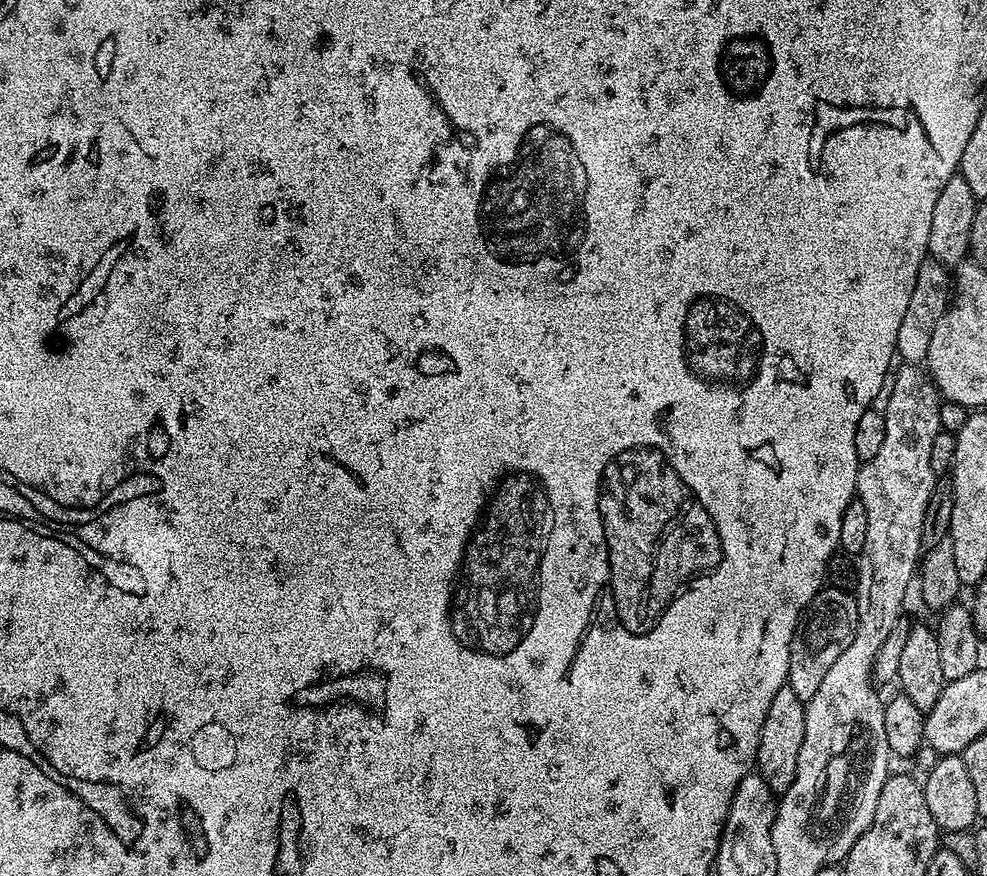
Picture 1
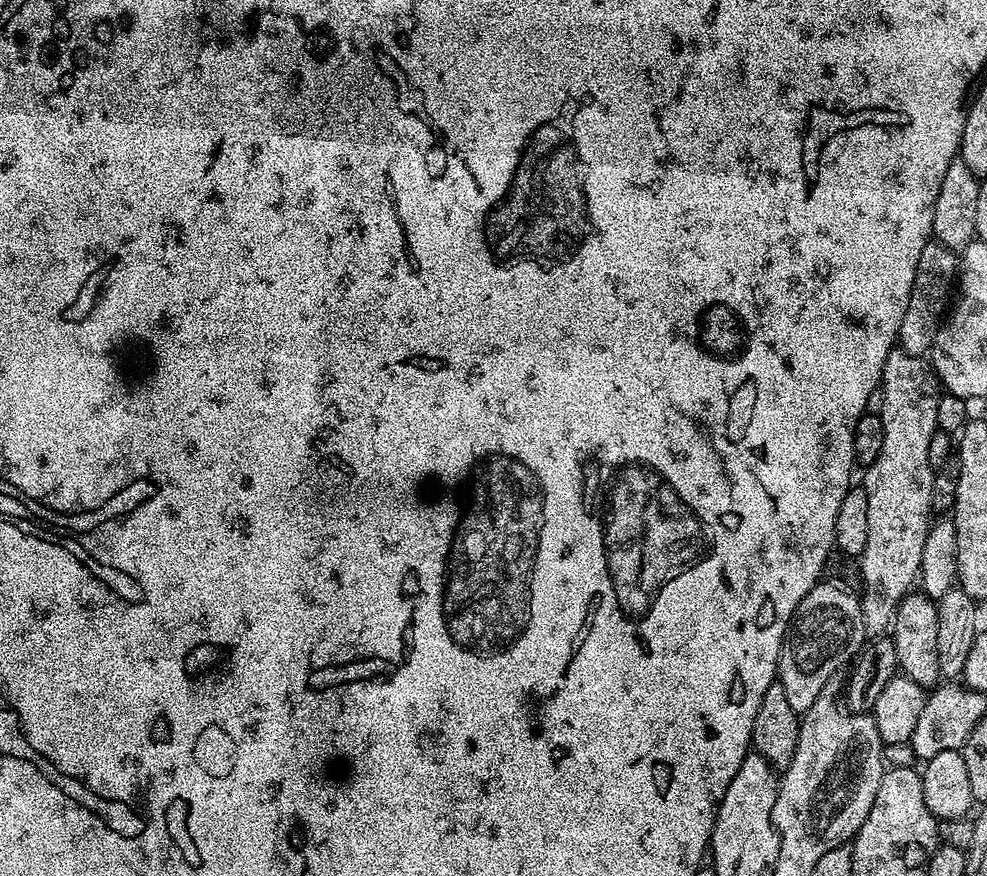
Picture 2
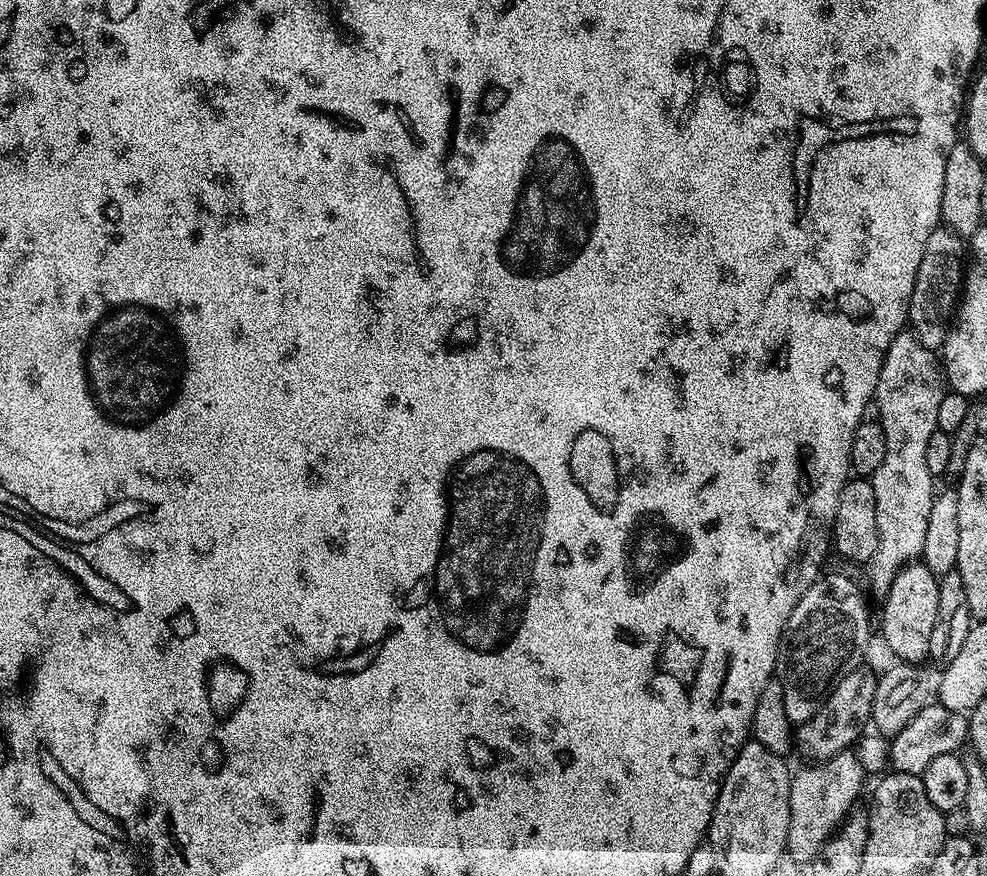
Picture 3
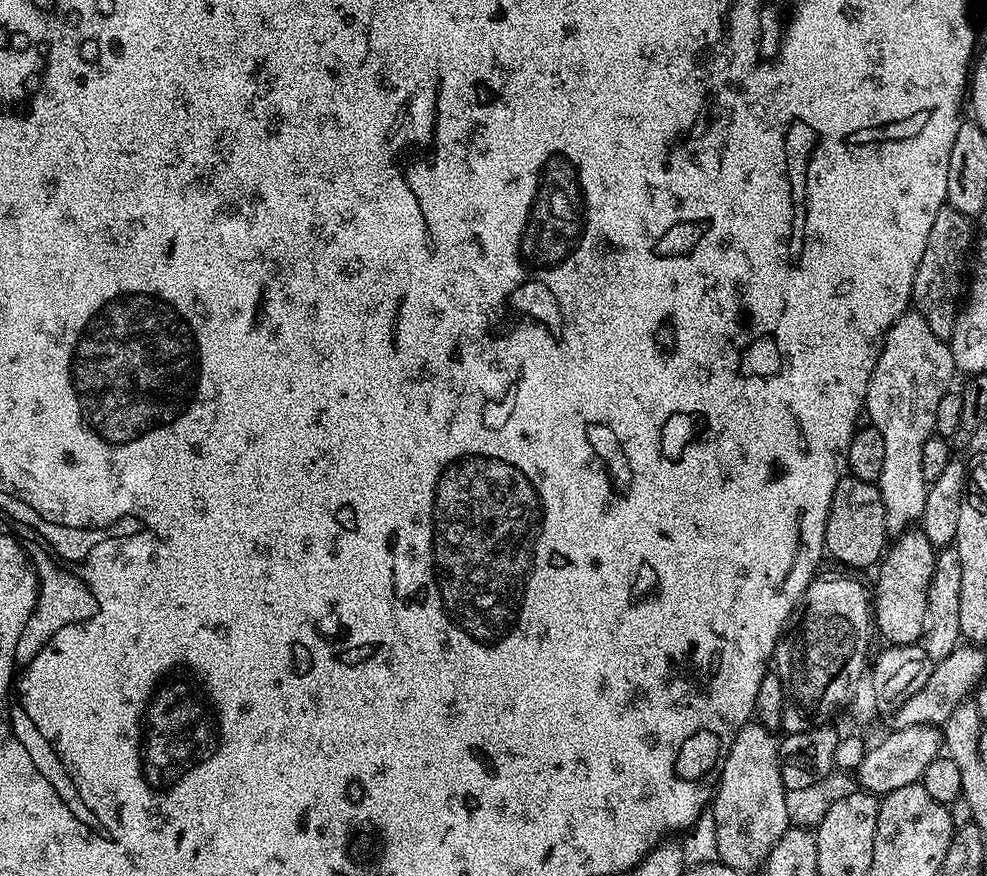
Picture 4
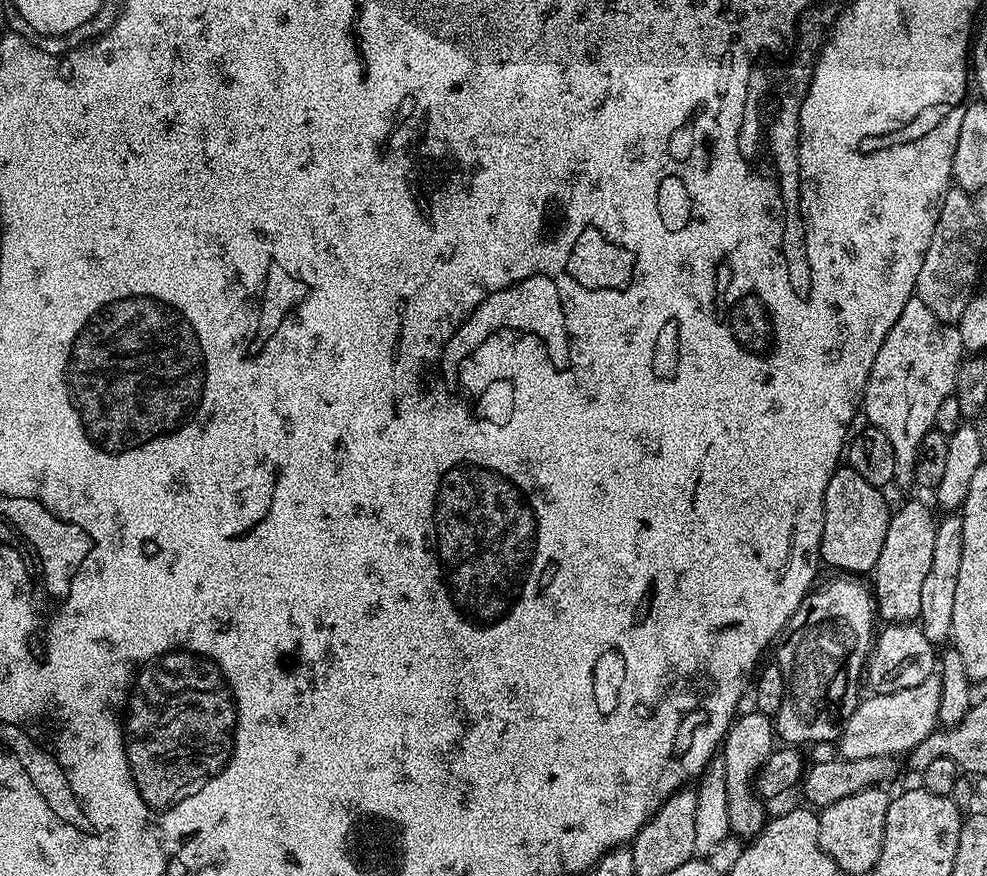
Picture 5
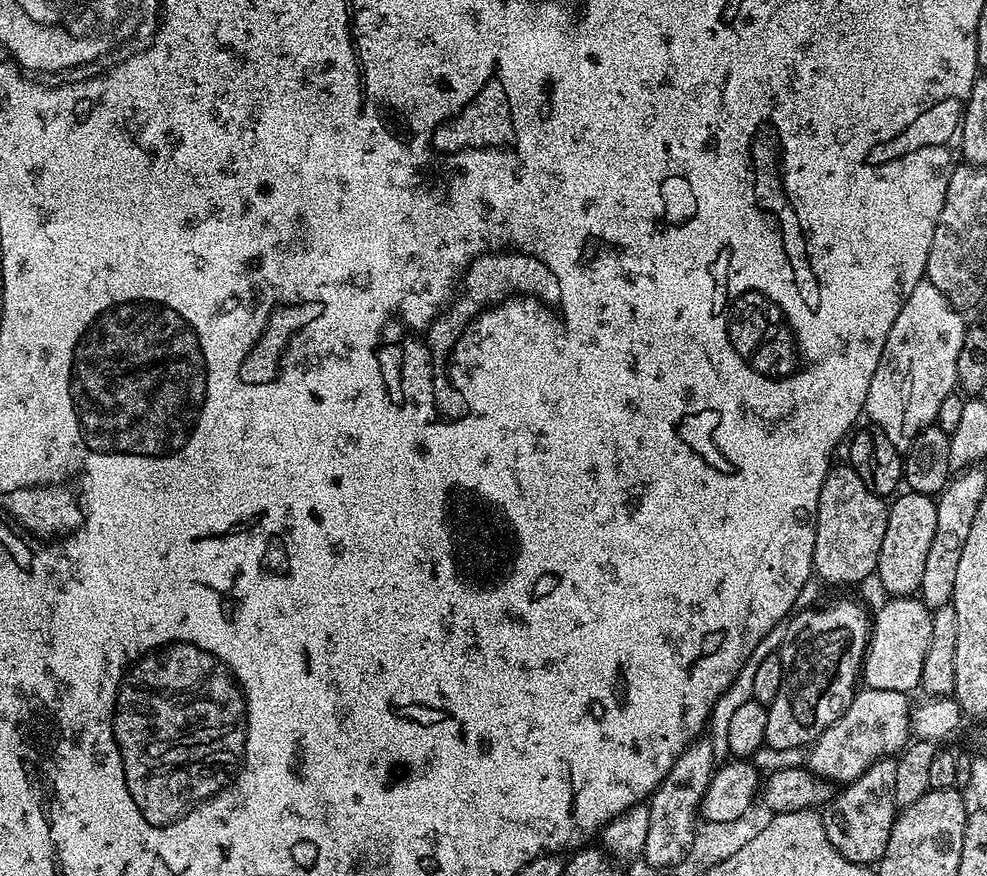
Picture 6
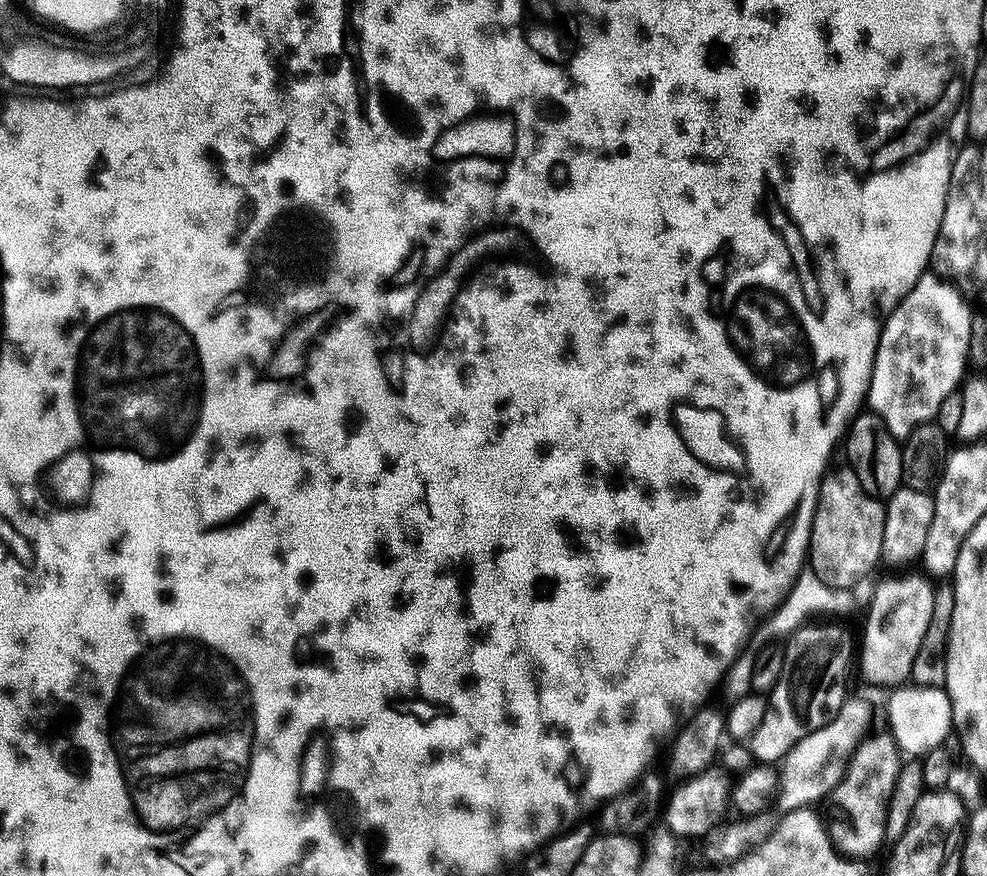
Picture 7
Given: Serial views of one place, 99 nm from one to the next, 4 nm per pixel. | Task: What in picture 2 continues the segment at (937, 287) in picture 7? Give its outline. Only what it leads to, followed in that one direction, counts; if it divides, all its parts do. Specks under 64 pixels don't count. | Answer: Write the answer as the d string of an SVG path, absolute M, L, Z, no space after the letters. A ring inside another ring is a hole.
M897 346L886 358L882 387L886 399L882 401L880 421L884 437L882 454L872 464L862 480L866 490L866 507L870 509L870 534L866 534L866 550L858 558L860 580L864 583L864 596L859 597L860 609L864 615L864 630L869 637L880 638L891 629L896 618L896 607L913 591L920 575L922 550L926 546L926 534L934 513L931 508L931 486L934 470L930 466L930 438L938 431L938 402L942 385L935 368L925 357L915 356Z

